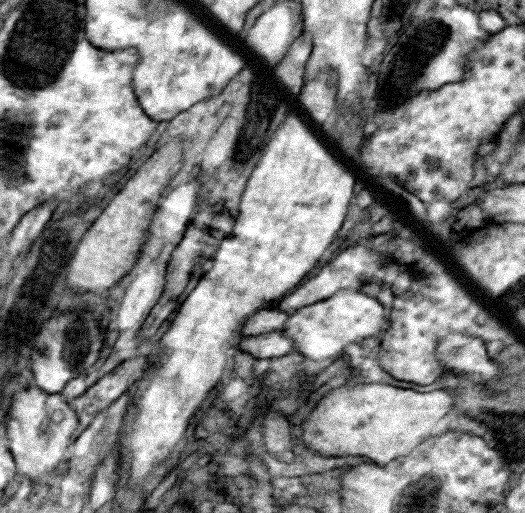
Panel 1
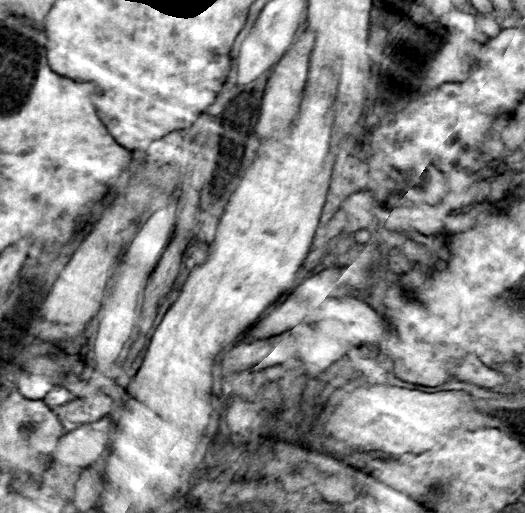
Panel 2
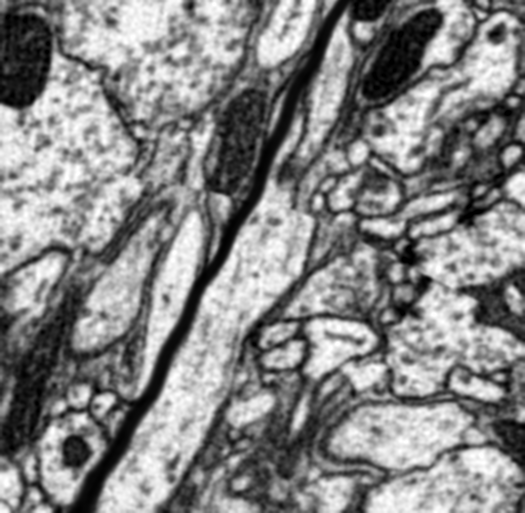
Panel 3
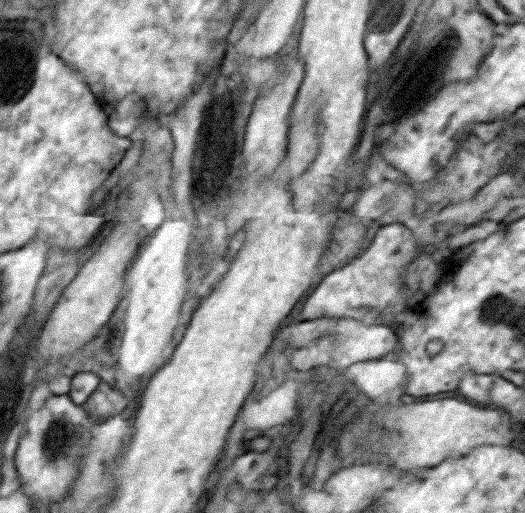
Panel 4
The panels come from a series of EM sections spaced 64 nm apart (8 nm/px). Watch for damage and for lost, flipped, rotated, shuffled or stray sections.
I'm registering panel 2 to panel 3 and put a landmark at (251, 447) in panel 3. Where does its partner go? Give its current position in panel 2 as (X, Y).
(258, 451)

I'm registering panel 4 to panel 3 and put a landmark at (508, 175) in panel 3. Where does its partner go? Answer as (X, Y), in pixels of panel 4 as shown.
(519, 186)

